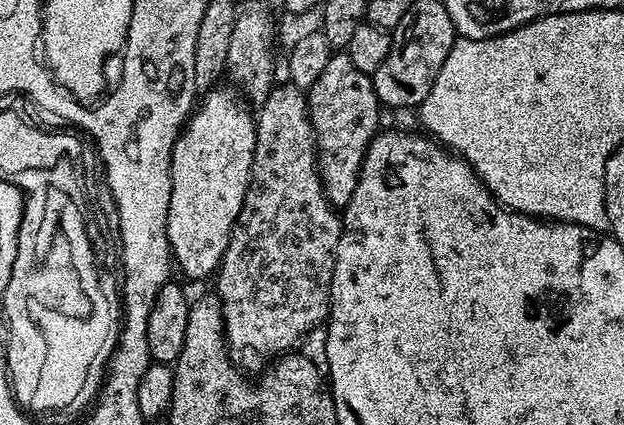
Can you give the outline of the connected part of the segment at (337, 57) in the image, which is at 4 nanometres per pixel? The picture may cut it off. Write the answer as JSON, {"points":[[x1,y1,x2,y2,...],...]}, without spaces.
{"points":[[345,51,332,54,319,79,307,90,307,100,313,142,317,145,317,170,321,176,321,186,334,207,344,207,351,203,351,195,355,195,361,164,369,144,379,132,379,115,383,106,377,99,372,76,359,71]]}

